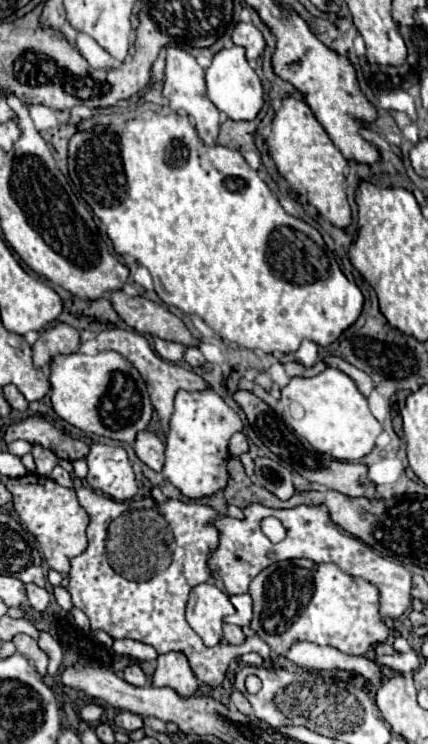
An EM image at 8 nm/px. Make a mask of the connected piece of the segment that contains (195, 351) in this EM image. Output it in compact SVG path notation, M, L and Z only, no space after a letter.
M186 347L186 353L184 353L184 359L192 365L192 367L198 367L204 363L204 355L198 347Z

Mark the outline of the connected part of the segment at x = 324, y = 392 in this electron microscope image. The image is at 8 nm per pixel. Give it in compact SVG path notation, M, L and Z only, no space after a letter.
M326 367L322 373L310 379L292 377L290 383L282 389L282 403L286 407L286 425L304 437L316 451L338 461L360 461L374 449L376 437L382 433L382 425L370 413L368 401L356 383L334 367Z

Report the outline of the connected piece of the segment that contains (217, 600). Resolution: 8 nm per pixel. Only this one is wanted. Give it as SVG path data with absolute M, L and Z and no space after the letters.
M212 583L192 587L186 605L186 621L202 637L204 645L214 647L222 639L222 619L232 613L232 603L224 591Z

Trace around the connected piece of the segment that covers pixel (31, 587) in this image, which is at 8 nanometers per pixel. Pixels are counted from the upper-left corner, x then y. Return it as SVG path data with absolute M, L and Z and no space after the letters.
M28 583L26 591L28 591L28 605L32 605L36 611L44 611L48 601L50 601L48 591L38 587L38 585L34 585L34 583Z

